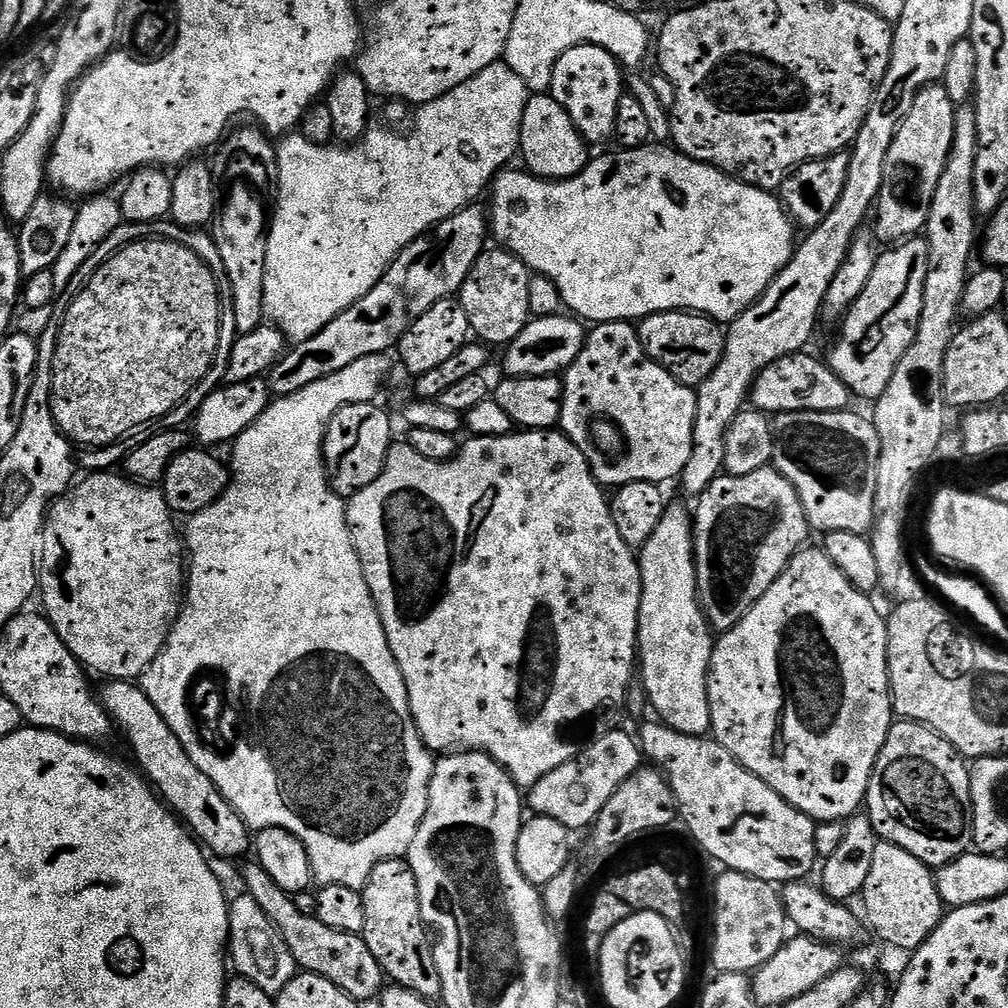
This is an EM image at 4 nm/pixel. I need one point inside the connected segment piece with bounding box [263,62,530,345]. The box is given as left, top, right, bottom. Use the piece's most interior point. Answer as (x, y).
(342, 215)

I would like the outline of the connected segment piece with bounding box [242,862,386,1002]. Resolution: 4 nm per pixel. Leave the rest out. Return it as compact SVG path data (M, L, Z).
M251 862L244 868L243 891L262 908L270 922L277 928L294 956L297 969L318 974L326 978L326 982L334 982L338 990L342 990L357 1002L375 1001L386 987L386 977L382 966L378 966L378 958L370 954L370 946L366 946L363 935L355 936L342 930L330 930L322 922L318 922L315 914L306 914L305 909L294 906L293 893L287 892L274 882L274 878L266 872L260 863Z

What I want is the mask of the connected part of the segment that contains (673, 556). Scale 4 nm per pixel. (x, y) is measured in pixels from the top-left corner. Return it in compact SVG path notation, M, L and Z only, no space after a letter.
M669 503L662 514L662 522L654 534L638 549L642 602L638 610L638 680L650 708L663 723L687 736L707 737L712 731L710 702L708 701L708 671L712 657L714 633L700 605L700 591L696 581L696 550L694 520L680 504Z

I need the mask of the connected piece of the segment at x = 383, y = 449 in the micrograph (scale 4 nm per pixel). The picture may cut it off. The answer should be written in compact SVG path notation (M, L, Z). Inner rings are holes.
M379 403L347 404L330 422L330 426L324 435L324 466L328 469L328 482L339 496L350 498L356 492L366 490L378 474L382 474L384 463L388 457L388 451L392 449L394 437L392 437L392 420L379 408Z

